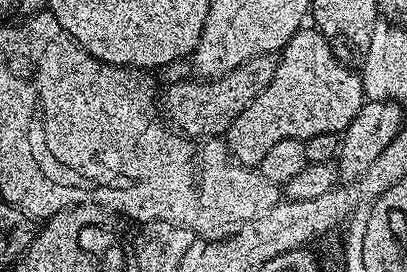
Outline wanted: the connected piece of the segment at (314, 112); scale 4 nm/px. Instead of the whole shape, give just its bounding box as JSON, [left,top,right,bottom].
[224,28,366,168]

